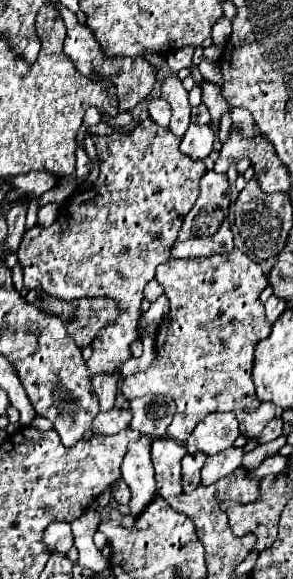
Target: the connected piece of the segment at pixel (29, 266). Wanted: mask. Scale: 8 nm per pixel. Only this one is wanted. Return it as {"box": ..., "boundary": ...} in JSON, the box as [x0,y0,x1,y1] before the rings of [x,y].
{"box":[17,119,207,375],"boundary":[[[143,119],[133,131],[113,131],[109,135],[93,135],[95,149],[101,161],[99,179],[87,191],[73,193],[59,211],[57,221],[47,227],[31,227],[17,249],[19,265],[23,267],[25,289],[43,289],[59,299],[75,297],[111,297],[117,299],[121,315],[111,327],[103,329],[91,343],[93,355],[87,361],[89,375],[119,373],[119,367],[131,359],[131,343],[137,339],[137,319],[143,299],[143,287],[155,277],[155,267],[169,259],[169,247],[177,237],[181,219],[197,201],[197,179],[207,171],[203,163],[179,151],[181,137],[175,137],[167,127]]]}

